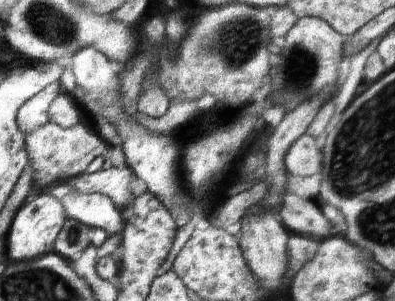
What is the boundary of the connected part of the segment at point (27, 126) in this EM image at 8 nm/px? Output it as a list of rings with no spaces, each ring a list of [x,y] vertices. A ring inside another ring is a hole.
[[[52,83],[20,108],[18,124],[23,133],[37,129],[49,121],[49,106],[58,94],[60,94],[59,83]]]

